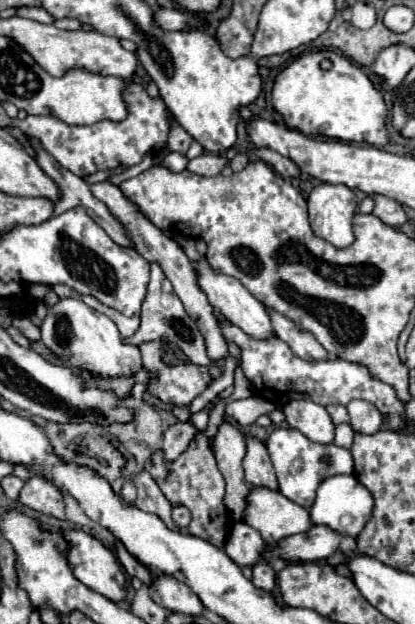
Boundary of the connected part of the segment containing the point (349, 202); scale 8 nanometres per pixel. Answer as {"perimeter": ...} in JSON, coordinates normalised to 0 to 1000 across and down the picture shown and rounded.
{"perimeter":[[[778,292],[749,304],[740,324],[754,372],[812,397],[846,394],[855,385],[846,349],[860,340],[851,304],[827,295]]]}

